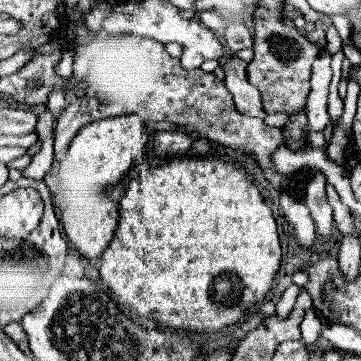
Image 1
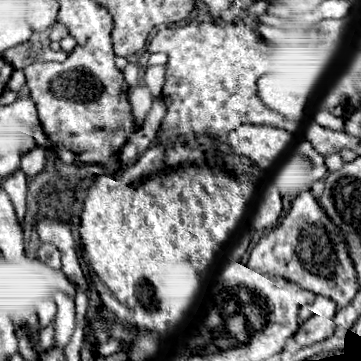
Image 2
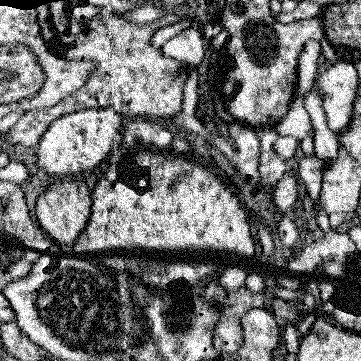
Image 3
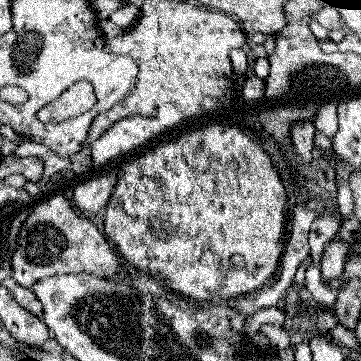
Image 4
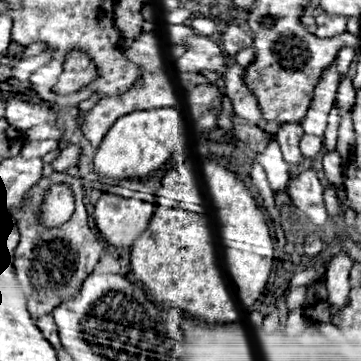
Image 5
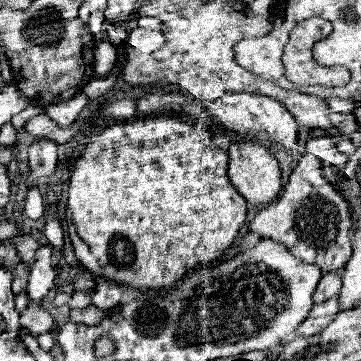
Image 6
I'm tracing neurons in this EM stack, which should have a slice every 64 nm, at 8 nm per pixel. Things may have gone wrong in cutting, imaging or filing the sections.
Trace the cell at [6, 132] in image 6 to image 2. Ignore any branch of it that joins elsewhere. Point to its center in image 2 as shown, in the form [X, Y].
[15, 187]

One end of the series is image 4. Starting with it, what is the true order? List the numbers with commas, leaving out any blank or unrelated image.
4, 2, 6, 3, 5, 1

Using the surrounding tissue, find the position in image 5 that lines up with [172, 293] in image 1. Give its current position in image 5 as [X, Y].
[203, 287]

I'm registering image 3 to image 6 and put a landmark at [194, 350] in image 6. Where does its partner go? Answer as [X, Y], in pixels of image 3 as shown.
[139, 360]

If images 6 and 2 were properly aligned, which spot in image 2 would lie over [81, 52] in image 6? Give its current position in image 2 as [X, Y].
[116, 105]

